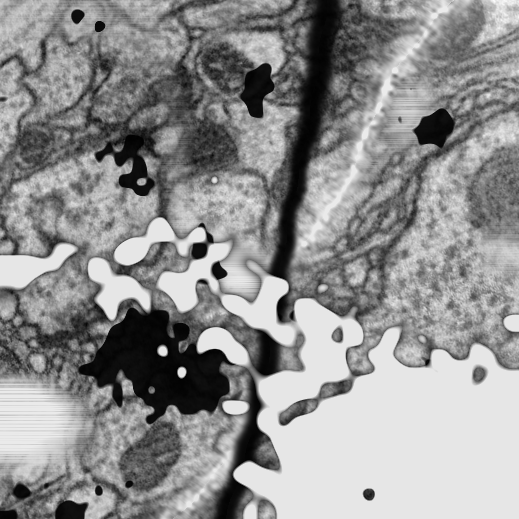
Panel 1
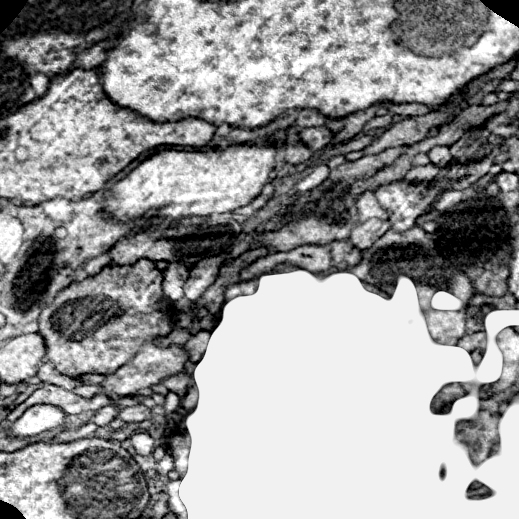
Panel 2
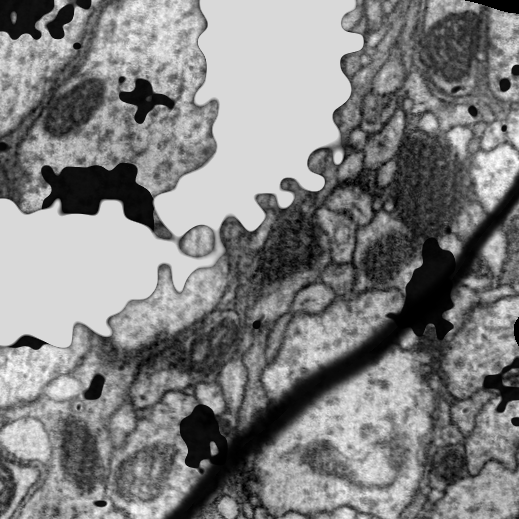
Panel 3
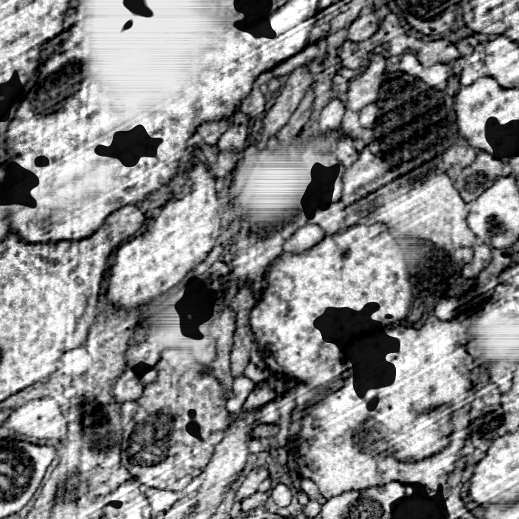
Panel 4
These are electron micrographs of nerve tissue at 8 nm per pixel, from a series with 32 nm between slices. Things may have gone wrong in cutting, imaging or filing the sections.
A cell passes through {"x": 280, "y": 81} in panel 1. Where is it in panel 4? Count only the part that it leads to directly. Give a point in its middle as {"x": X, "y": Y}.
{"x": 485, "y": 169}

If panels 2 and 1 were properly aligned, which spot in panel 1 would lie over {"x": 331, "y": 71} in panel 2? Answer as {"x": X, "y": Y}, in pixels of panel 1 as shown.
{"x": 432, "y": 279}

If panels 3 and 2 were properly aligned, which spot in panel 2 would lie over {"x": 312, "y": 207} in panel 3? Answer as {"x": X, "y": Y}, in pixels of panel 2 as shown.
{"x": 364, "y": 186}

